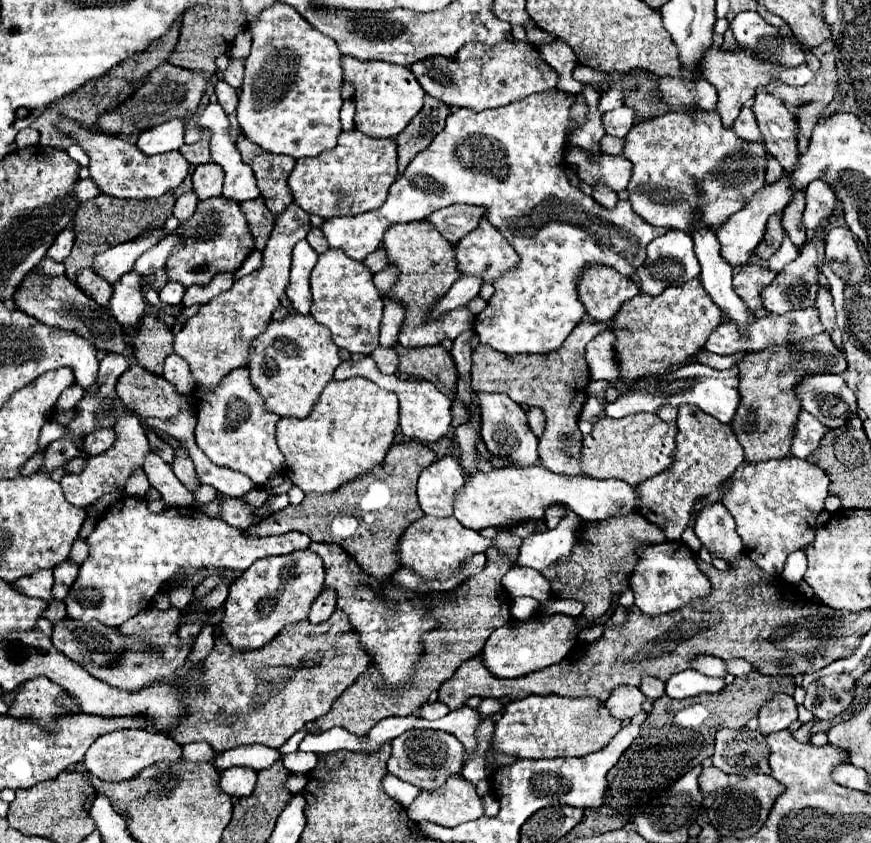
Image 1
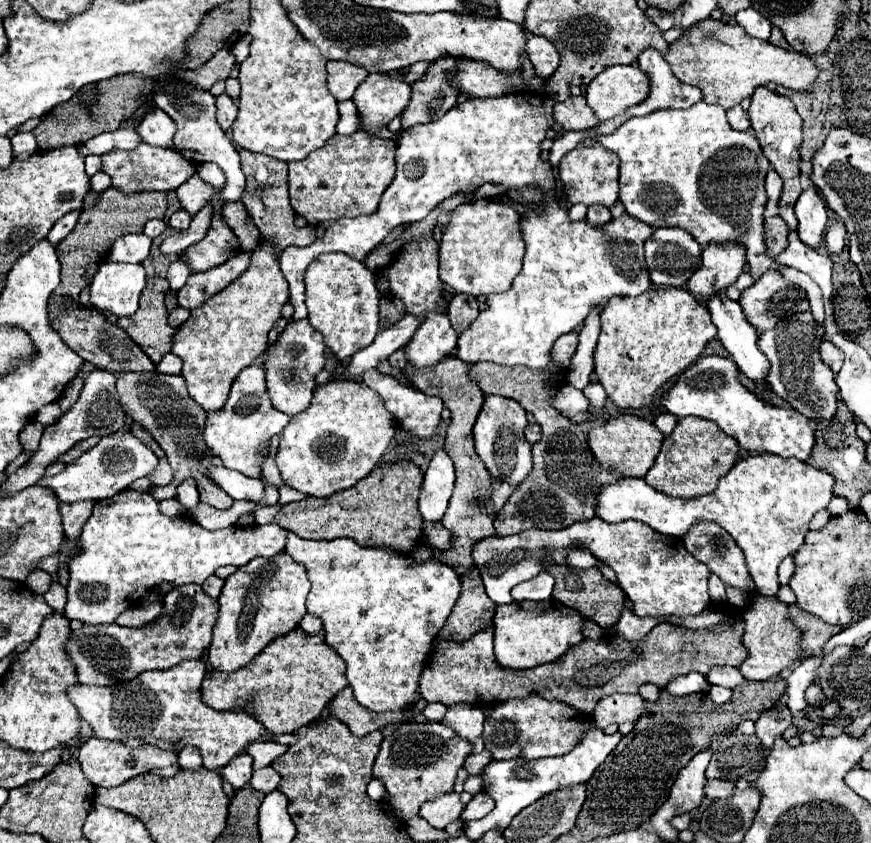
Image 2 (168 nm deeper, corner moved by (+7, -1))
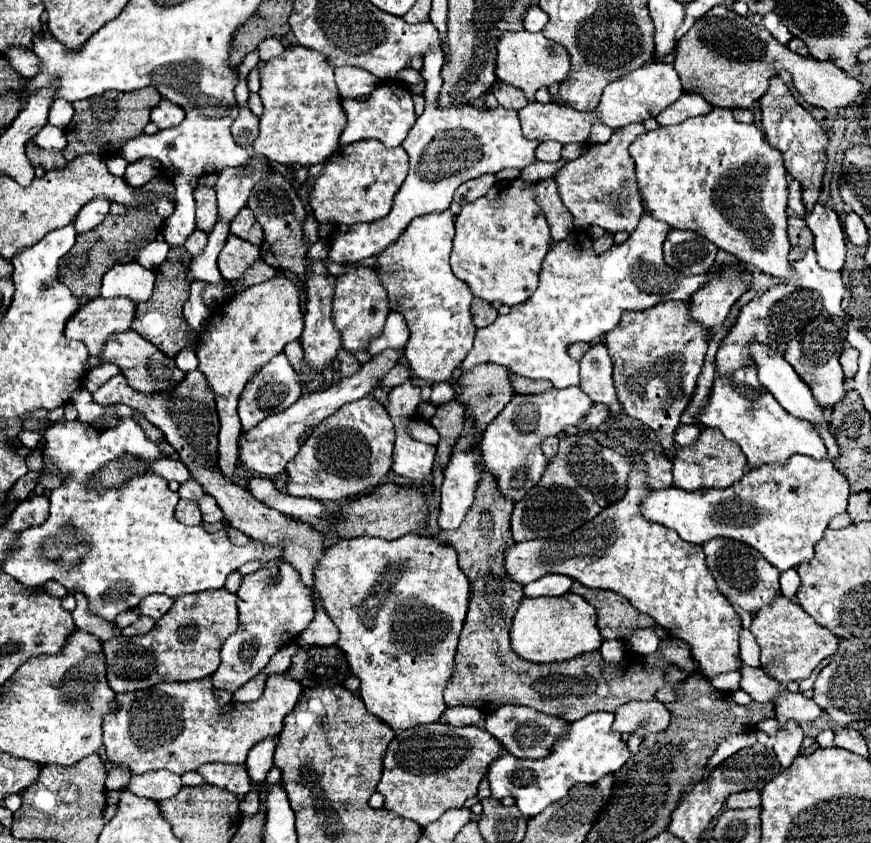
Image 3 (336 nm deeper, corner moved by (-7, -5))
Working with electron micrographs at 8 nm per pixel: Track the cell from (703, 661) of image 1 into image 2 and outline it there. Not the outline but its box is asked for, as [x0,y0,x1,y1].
[707,666,745,688]

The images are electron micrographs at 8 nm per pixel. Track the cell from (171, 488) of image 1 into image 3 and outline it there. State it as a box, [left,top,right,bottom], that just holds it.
[179,478,203,500]

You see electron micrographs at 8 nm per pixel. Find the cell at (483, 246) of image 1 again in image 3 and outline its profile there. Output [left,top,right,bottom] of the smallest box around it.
[451,180,549,306]

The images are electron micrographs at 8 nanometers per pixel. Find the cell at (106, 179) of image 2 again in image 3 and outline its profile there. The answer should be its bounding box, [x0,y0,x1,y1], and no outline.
[123,158,161,188]

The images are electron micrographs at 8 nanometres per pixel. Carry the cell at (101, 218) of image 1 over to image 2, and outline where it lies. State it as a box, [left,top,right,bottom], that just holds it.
[49,188,167,320]

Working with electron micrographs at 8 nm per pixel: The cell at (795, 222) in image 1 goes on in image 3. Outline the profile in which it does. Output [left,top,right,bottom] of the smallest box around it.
[759,76,827,212]

